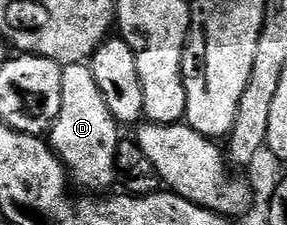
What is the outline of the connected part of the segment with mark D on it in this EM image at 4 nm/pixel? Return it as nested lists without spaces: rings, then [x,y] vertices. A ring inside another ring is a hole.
[[[88,63],[64,65],[61,73],[63,74],[63,102],[59,105],[59,114],[55,118],[53,127],[47,133],[47,143],[64,164],[66,173],[75,181],[76,187],[78,184],[79,187],[85,188],[81,190],[88,190],[93,194],[104,193],[109,190],[104,190],[104,188],[114,187],[115,184],[117,174],[115,158],[117,147],[120,146],[123,139],[122,129],[117,119],[111,114],[107,102],[103,102],[103,94],[95,82],[95,74],[91,74]]]

